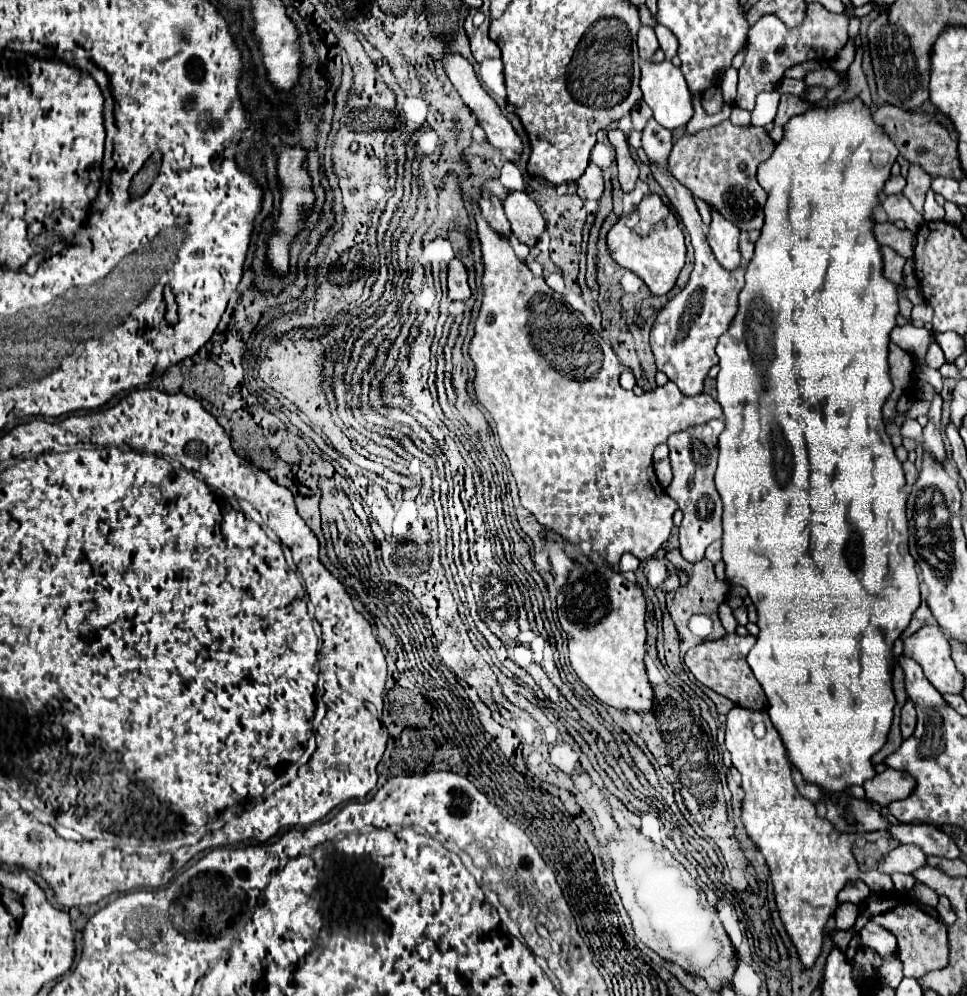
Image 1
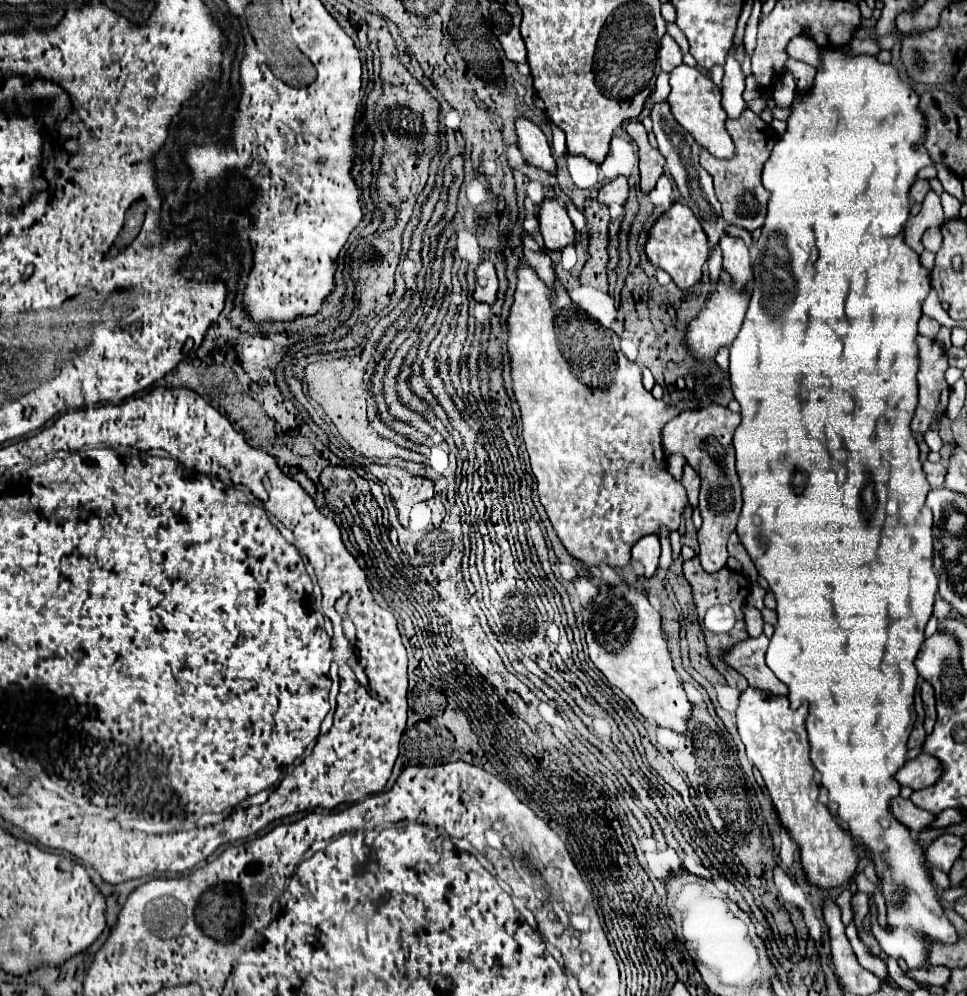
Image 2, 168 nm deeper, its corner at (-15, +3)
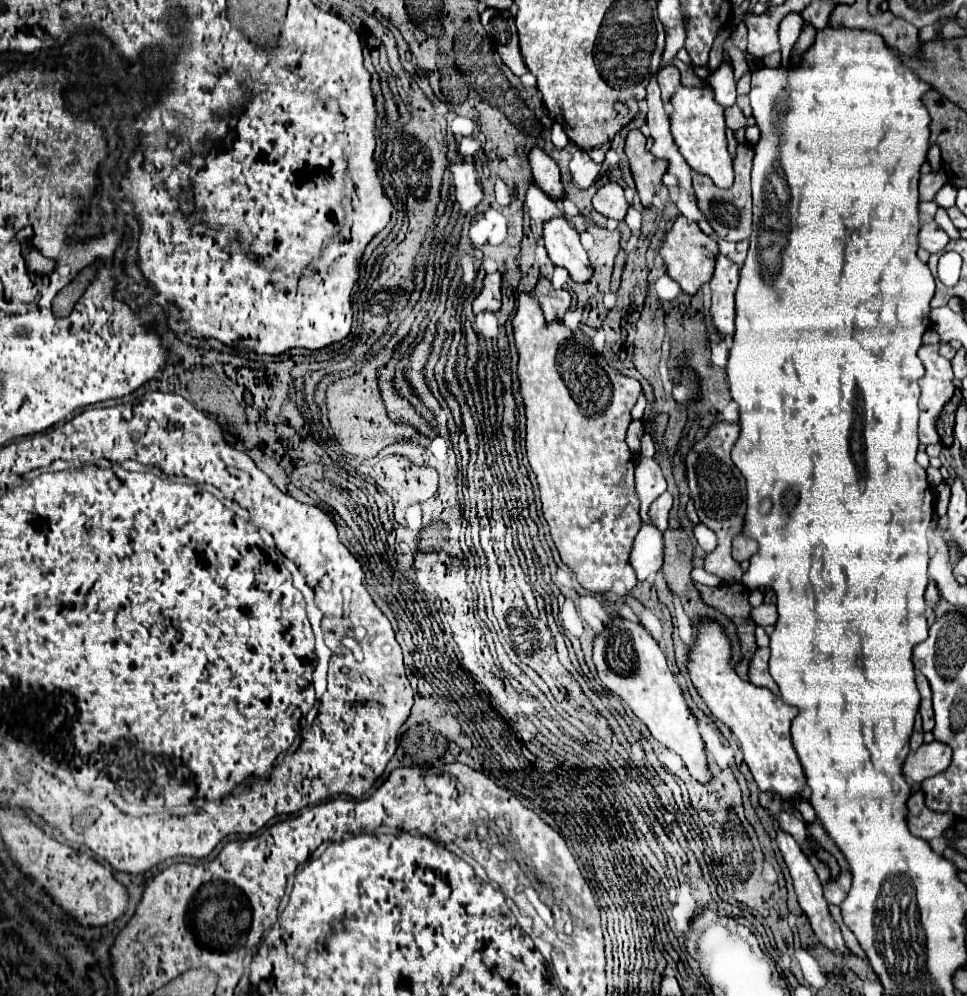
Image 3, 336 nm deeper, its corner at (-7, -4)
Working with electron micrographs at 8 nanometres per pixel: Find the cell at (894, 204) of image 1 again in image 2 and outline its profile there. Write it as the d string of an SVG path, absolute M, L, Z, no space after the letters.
M917 179L915 185L911 187L911 199L915 199L917 203L921 203L929 191L931 191L929 181L925 181L925 179Z

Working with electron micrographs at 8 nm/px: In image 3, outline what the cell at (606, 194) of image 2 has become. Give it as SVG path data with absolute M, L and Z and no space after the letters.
M609 182L605 186L601 186L597 190L597 194L593 196L593 208L607 216L607 218L615 218L615 220L623 220L627 214L627 200L623 194L623 188L617 182Z

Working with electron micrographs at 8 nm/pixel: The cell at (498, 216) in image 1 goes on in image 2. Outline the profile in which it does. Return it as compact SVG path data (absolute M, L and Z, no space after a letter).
M525 233L523 235L523 253L525 253L525 259L529 261L529 265L537 271L537 275L545 281L545 285L549 289L553 289L555 281L557 281L557 275L555 275L555 269L553 269L553 263L551 263L551 257L545 255L545 251L539 249L537 241Z

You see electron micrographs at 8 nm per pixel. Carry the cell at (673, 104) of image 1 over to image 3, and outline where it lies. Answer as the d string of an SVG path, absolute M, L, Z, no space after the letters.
M679 86L671 96L671 110L671 134L687 164L695 172L709 176L719 188L729 188L733 184L733 164L725 140L723 106L713 100L713 92L709 88Z

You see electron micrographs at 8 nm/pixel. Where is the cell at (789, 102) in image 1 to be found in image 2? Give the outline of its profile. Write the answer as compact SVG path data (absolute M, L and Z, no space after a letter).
M787 59L787 71L793 73L797 89L801 89L801 91L811 87L811 83L815 79L815 73L817 73L815 67L811 67L807 63L801 63L801 61L795 61L795 59Z

